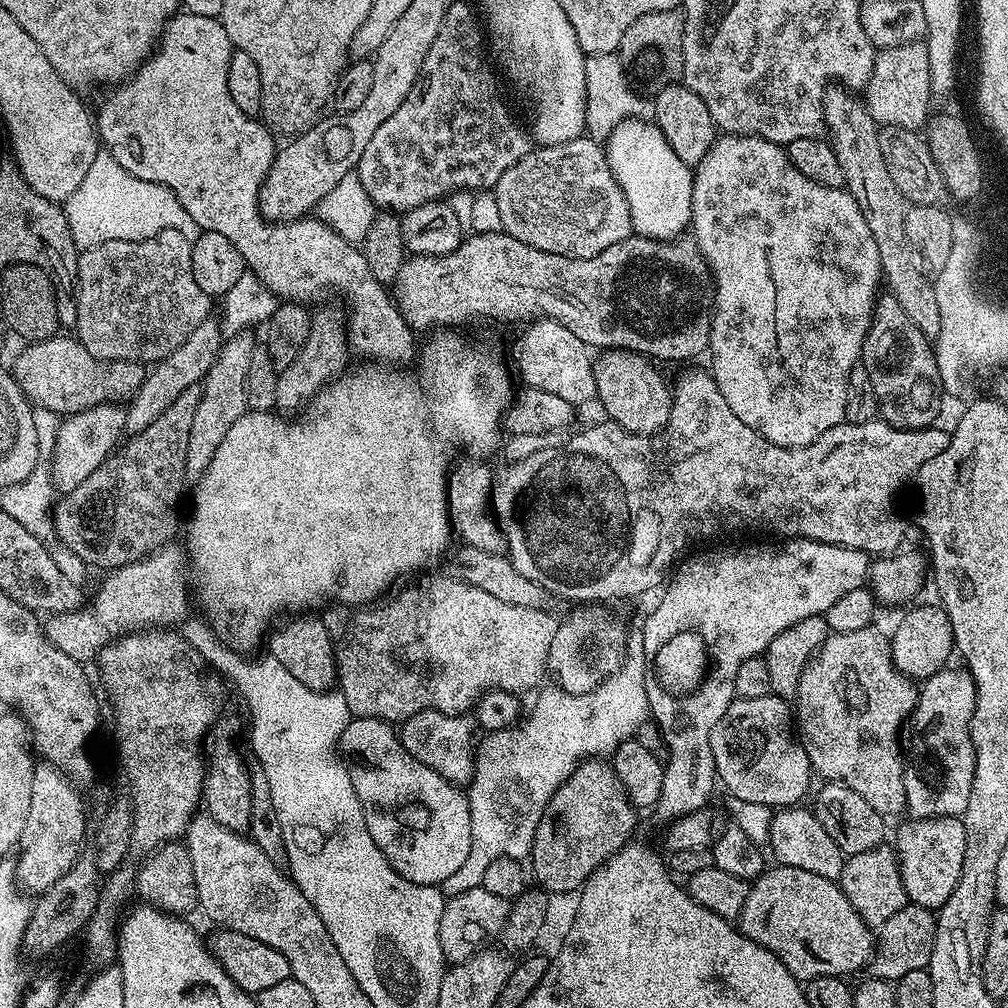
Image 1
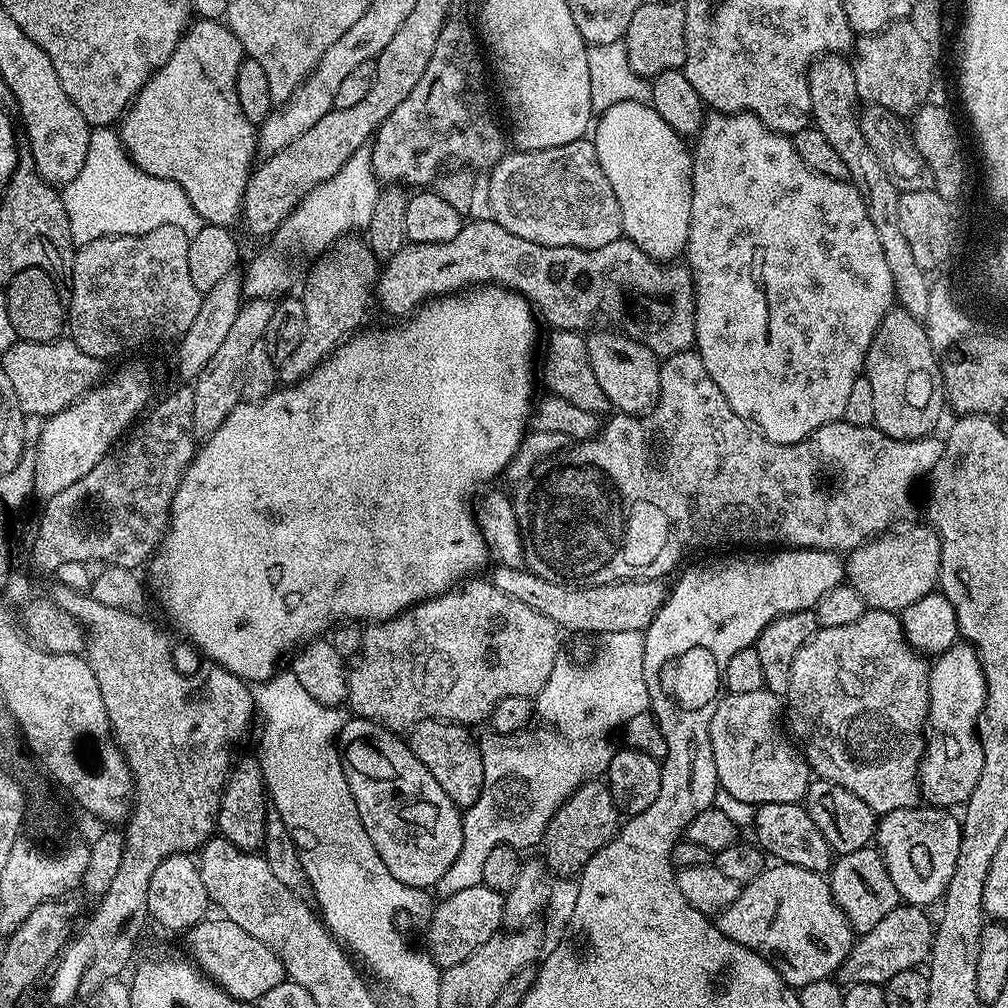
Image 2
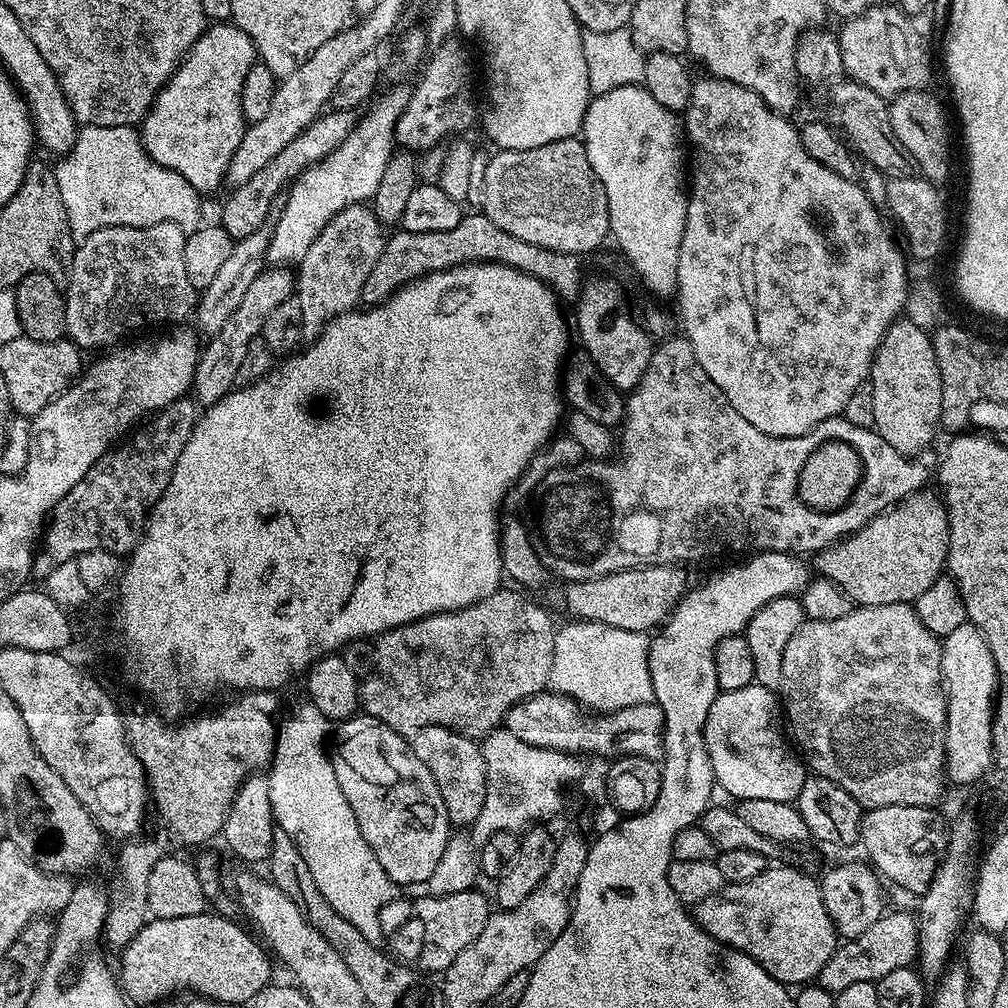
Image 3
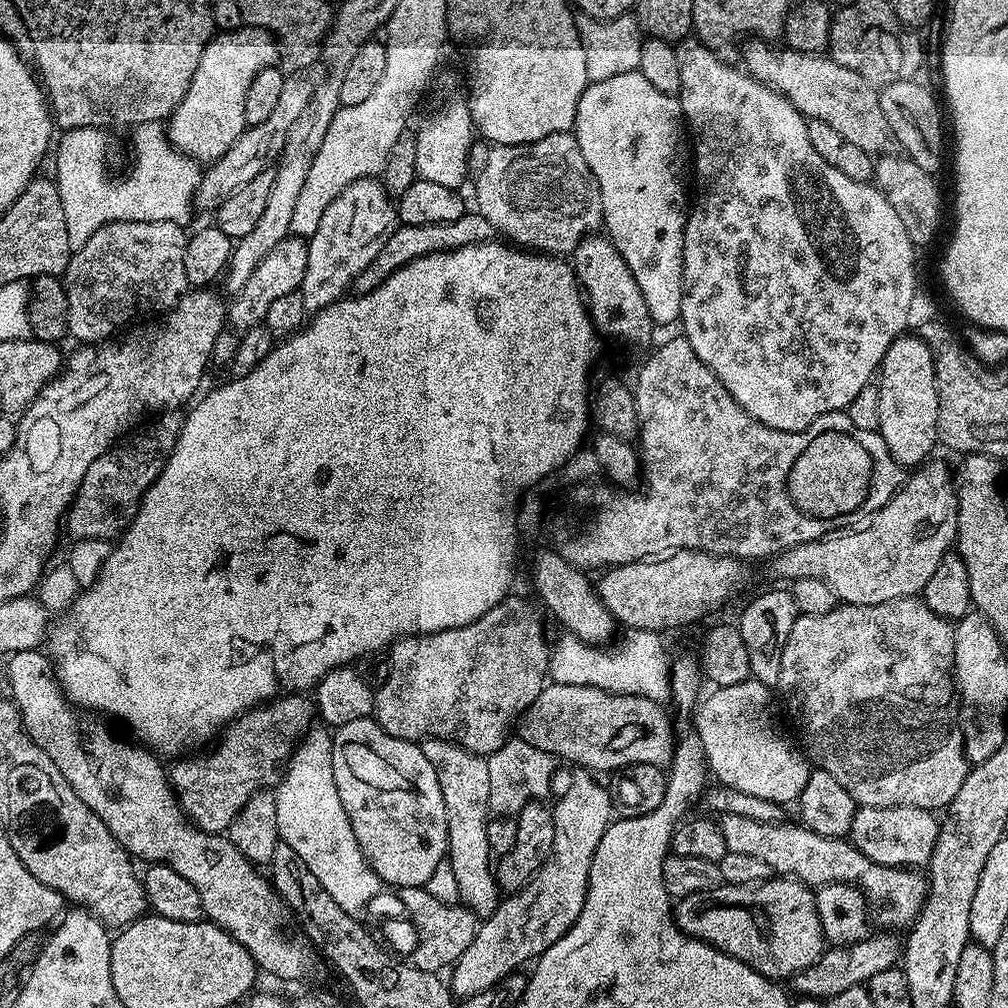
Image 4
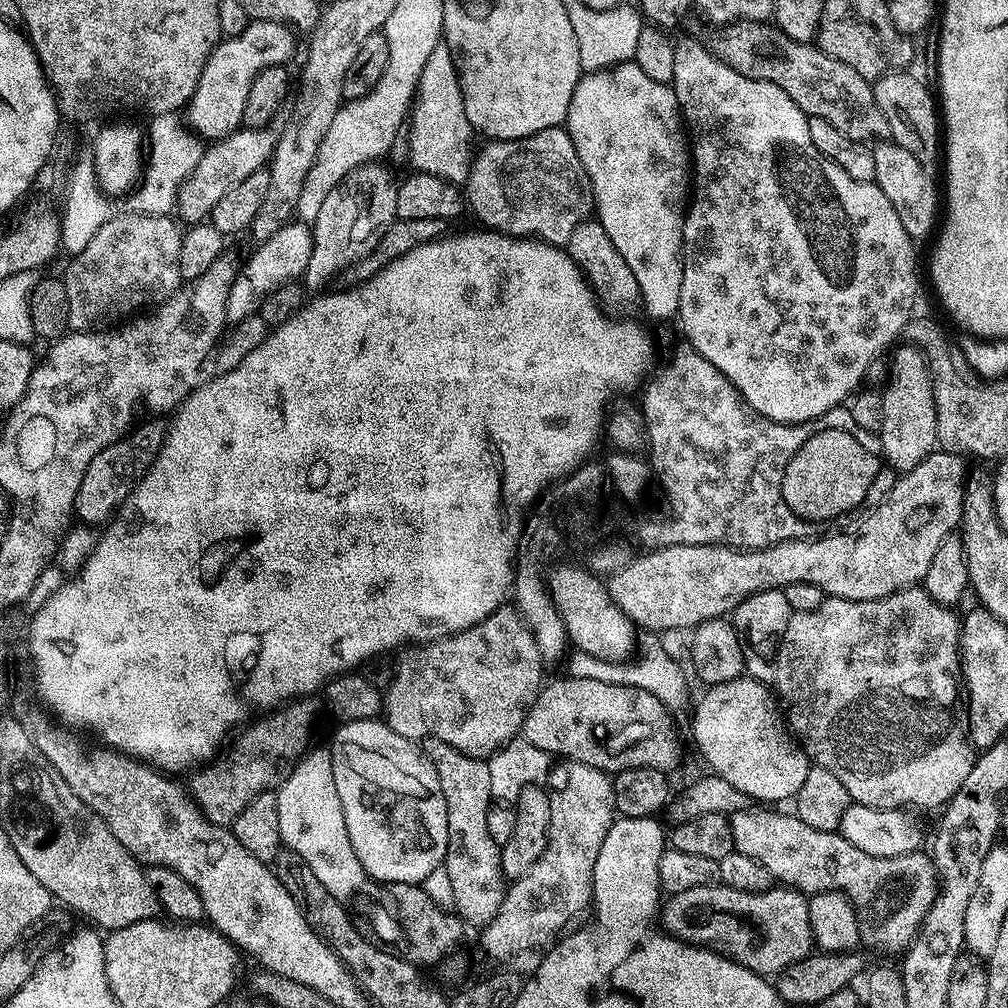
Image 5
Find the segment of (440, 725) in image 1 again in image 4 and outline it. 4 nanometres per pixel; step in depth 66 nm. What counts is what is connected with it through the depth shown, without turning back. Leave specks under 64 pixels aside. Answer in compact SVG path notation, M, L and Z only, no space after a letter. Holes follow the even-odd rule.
M425 738L419 741L422 754L430 761L430 766L438 774L438 786L442 790L442 802L446 802L446 822L448 823L448 851L446 862L454 870L454 882L458 882L459 903L477 917L492 915L502 899L500 885L496 882L494 857L490 842L486 838L490 809L490 770L483 756L474 754L451 740Z

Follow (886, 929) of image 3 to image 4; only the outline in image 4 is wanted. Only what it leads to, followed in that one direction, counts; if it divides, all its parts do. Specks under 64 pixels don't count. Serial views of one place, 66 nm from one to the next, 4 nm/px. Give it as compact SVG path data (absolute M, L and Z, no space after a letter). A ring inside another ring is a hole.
M869 934L856 944L829 947L814 963L806 966L806 970L791 977L791 991L796 991L797 997L813 996L815 1000L823 1002L834 998L834 994L842 994L842 990L850 990L850 986L867 985L878 970L897 967L902 956L901 941L896 941L892 934L876 935L880 936Z

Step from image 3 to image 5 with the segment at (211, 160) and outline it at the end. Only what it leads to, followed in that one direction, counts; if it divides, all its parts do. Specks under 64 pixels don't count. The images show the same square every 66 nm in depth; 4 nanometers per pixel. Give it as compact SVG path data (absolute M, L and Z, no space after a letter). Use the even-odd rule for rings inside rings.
M252 20L246 30L238 36L221 39L216 45L206 66L202 70L202 78L187 105L190 124L205 141L215 142L231 132L237 131L244 124L246 110L246 94L250 94L250 86L254 86L254 78L267 68L279 68L287 65L292 51L296 48L297 33L287 24L270 22L269 20Z

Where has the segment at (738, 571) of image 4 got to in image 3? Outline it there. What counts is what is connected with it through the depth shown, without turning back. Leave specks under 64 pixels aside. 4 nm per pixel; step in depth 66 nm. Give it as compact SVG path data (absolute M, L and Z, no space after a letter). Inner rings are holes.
M653 562L647 566L627 568L614 574L572 582L564 592L564 608L569 617L592 620L595 624L609 624L618 630L651 633L676 611L680 599L690 587L683 567L675 563Z

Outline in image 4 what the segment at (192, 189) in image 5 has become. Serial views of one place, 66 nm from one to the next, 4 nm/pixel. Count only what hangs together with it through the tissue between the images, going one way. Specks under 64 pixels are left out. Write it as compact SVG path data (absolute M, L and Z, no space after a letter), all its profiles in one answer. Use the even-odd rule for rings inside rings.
M289 75L285 79L282 95L278 97L278 106L274 106L274 114L270 114L266 122L245 127L244 133L229 146L226 152L201 171L194 197L197 209L215 210L227 196L234 194L234 190L246 186L250 178L258 178L258 174L269 167L268 159L272 159L272 162L279 161L290 128L298 122L298 118L302 118L302 110L306 110L310 102L313 87L313 81L308 81L304 76Z

